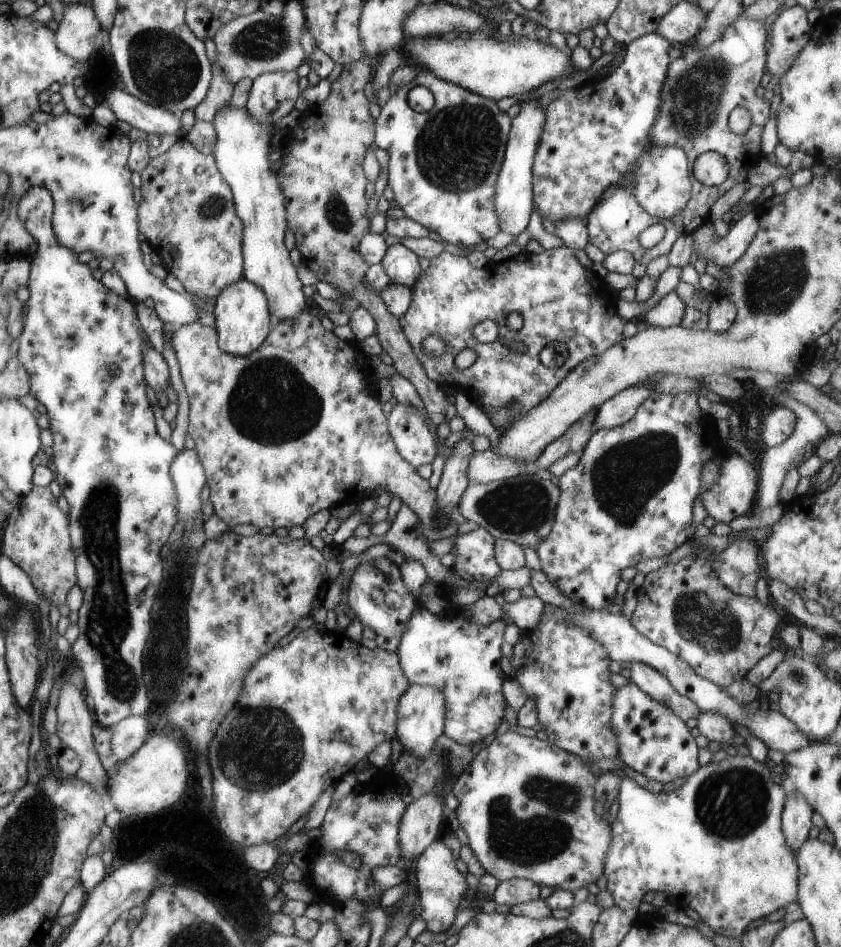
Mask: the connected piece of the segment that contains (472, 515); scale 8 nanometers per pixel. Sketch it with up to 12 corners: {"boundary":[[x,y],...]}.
{"boundary":[[531,471],[470,484],[460,518],[536,551],[560,493]]}

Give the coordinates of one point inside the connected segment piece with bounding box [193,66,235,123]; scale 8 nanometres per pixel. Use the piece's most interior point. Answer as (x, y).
(220, 91)

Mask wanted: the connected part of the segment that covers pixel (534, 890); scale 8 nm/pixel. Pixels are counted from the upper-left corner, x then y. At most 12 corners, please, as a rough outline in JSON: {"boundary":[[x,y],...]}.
{"boundary":[[528,879],[500,881],[491,898],[513,907],[536,900],[540,885]]}

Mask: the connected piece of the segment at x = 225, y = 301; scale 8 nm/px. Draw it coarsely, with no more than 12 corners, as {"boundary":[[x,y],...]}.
{"boundary":[[243,276],[217,294],[220,350],[244,356],[275,323],[264,291]]}

